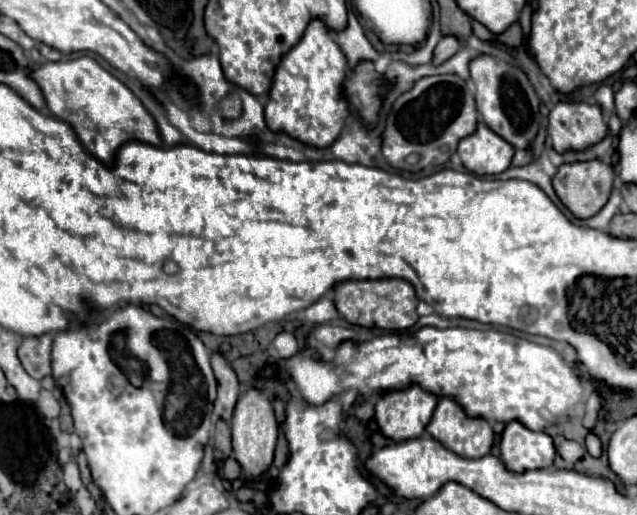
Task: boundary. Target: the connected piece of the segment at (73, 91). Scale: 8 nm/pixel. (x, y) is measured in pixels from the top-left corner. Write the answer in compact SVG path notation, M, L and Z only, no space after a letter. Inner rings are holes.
M80 56L66 62L46 62L34 68L30 78L40 86L48 110L74 128L86 152L94 158L98 158L98 154L106 154L110 164L112 156L126 140L140 140L154 146L160 144L156 122L142 102L94 58Z

